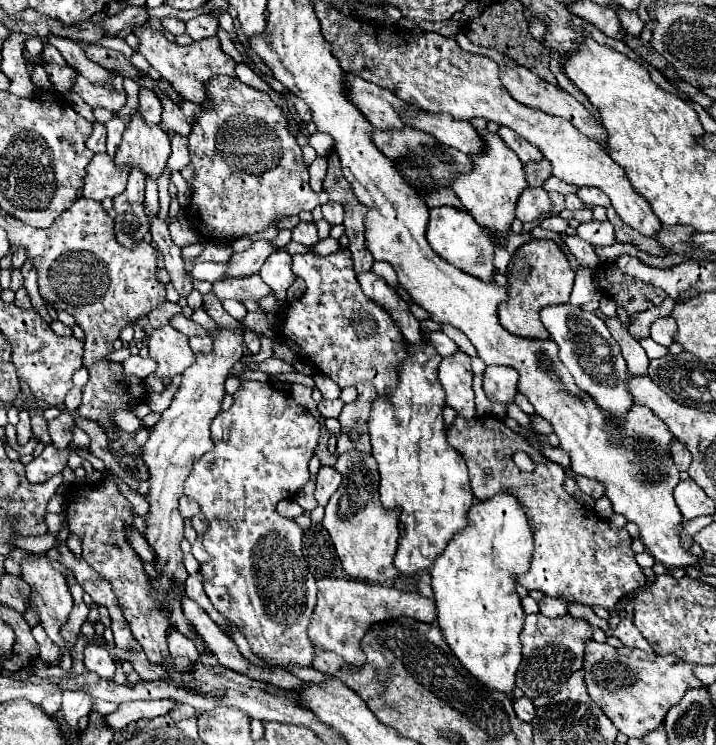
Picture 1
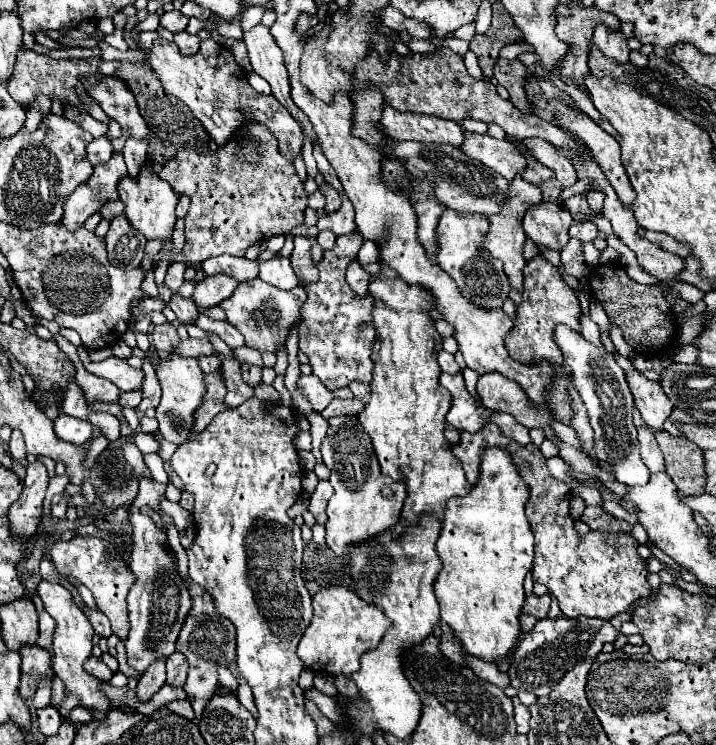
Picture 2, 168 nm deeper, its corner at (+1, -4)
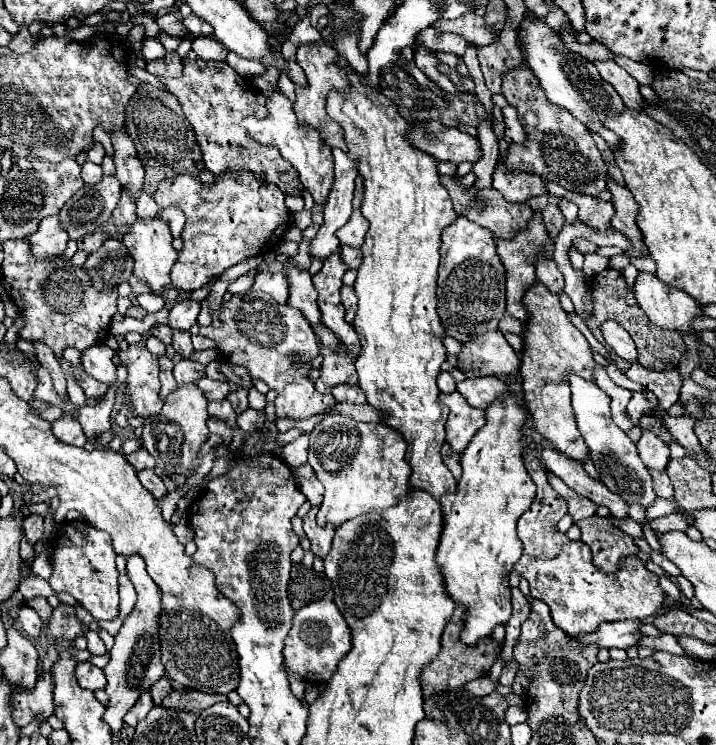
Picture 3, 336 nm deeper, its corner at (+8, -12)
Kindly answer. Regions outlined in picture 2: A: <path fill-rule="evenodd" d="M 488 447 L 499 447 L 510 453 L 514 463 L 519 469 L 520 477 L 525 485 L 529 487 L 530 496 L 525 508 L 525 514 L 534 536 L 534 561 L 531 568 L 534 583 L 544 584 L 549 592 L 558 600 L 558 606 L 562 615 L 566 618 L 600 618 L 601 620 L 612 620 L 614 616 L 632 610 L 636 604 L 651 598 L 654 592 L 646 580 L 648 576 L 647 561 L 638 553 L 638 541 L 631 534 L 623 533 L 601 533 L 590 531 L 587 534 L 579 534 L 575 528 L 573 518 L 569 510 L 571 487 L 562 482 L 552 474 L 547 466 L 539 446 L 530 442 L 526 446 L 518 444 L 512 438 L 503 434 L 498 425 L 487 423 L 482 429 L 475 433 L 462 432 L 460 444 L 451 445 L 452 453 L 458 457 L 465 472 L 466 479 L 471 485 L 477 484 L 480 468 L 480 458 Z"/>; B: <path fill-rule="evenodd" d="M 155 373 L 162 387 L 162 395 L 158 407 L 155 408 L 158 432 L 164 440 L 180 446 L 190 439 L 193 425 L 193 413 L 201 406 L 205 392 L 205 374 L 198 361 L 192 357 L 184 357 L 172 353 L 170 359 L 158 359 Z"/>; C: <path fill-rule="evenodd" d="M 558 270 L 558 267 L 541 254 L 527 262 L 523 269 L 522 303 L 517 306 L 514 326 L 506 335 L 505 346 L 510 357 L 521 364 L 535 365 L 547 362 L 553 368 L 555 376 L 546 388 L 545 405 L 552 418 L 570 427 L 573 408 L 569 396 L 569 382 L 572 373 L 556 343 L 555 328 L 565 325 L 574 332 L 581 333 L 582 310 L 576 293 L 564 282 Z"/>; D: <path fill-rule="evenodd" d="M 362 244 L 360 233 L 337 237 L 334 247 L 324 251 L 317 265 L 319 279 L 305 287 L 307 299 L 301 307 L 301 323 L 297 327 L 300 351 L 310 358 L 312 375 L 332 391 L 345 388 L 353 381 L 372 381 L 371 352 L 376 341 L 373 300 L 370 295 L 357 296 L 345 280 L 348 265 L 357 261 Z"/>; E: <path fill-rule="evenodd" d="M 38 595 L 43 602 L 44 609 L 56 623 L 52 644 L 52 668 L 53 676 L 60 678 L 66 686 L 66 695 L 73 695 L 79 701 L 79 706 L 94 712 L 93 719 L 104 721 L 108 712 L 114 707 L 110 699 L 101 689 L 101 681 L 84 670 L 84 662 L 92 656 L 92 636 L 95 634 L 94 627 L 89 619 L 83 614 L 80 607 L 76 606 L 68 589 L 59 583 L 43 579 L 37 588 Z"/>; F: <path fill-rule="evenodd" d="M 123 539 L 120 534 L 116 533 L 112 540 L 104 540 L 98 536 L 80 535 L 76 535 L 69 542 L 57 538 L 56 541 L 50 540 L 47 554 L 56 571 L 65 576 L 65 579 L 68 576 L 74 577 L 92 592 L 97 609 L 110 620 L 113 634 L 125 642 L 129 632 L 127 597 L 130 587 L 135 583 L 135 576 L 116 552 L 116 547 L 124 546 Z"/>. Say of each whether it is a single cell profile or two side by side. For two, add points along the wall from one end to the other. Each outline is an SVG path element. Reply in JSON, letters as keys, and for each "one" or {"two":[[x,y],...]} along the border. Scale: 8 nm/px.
{"A":"one","B":"one","C":"one","D":"one","E":"one","F":"one"}

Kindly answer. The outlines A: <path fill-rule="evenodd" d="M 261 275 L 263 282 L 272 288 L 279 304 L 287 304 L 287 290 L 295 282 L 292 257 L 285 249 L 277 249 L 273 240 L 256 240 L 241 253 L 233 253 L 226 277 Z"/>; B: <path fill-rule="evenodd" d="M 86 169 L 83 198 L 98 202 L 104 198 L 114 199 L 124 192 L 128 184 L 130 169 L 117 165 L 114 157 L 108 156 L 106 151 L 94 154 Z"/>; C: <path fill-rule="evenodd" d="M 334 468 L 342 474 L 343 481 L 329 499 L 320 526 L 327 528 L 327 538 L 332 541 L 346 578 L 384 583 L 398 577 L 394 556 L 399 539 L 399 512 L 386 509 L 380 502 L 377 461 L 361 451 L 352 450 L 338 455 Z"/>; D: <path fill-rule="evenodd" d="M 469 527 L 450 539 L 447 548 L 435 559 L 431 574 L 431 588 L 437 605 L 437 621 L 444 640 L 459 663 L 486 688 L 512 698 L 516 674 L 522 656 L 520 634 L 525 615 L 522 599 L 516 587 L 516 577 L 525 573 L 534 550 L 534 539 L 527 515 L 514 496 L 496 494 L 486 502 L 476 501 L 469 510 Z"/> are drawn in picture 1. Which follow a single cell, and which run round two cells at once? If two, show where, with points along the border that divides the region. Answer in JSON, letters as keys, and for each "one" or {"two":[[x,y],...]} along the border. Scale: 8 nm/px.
{"A":{"two":[[278,249],[275,249],[264,260],[258,273]]},"B":"one","C":"one","D":"one"}

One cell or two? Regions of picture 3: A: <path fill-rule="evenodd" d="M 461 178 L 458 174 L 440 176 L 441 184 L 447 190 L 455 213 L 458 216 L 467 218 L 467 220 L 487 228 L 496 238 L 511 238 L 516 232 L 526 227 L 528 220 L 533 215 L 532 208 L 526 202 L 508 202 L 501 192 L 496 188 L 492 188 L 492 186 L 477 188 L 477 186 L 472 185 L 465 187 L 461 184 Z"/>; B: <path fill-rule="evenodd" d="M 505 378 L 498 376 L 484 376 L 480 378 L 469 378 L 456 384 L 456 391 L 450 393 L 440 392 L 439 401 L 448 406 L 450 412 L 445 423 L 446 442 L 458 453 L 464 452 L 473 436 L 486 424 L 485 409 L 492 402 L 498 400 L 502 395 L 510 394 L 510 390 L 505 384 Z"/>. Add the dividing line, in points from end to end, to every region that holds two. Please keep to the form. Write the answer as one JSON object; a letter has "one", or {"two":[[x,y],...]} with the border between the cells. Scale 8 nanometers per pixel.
{"A":"one","B":{"two":[[456,391],[472,407],[479,407],[484,410]]}}

